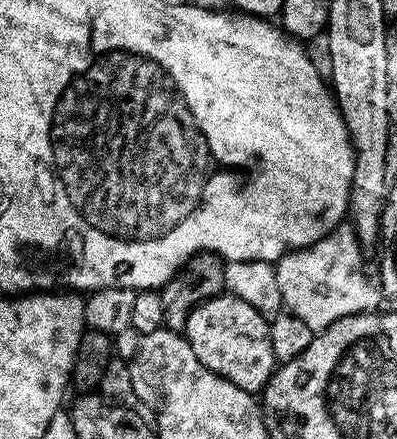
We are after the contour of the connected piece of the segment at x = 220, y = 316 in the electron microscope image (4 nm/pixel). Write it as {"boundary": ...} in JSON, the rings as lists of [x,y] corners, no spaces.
{"boundary":[[[222,294],[203,302],[187,318],[183,335],[195,350],[195,358],[227,382],[239,386],[239,390],[260,393],[269,385],[278,361],[272,352],[270,321],[255,306],[247,306],[243,298]]]}

